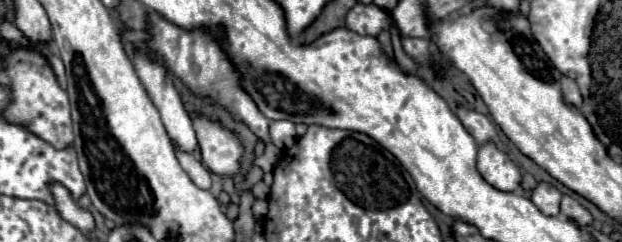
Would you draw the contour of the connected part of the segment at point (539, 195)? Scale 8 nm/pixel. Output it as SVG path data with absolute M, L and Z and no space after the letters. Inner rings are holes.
M539 183L537 189L533 191L531 201L539 207L541 213L551 215L551 217L557 217L557 215L559 215L561 197L563 197L563 195L561 195L553 185L549 185L549 183Z

